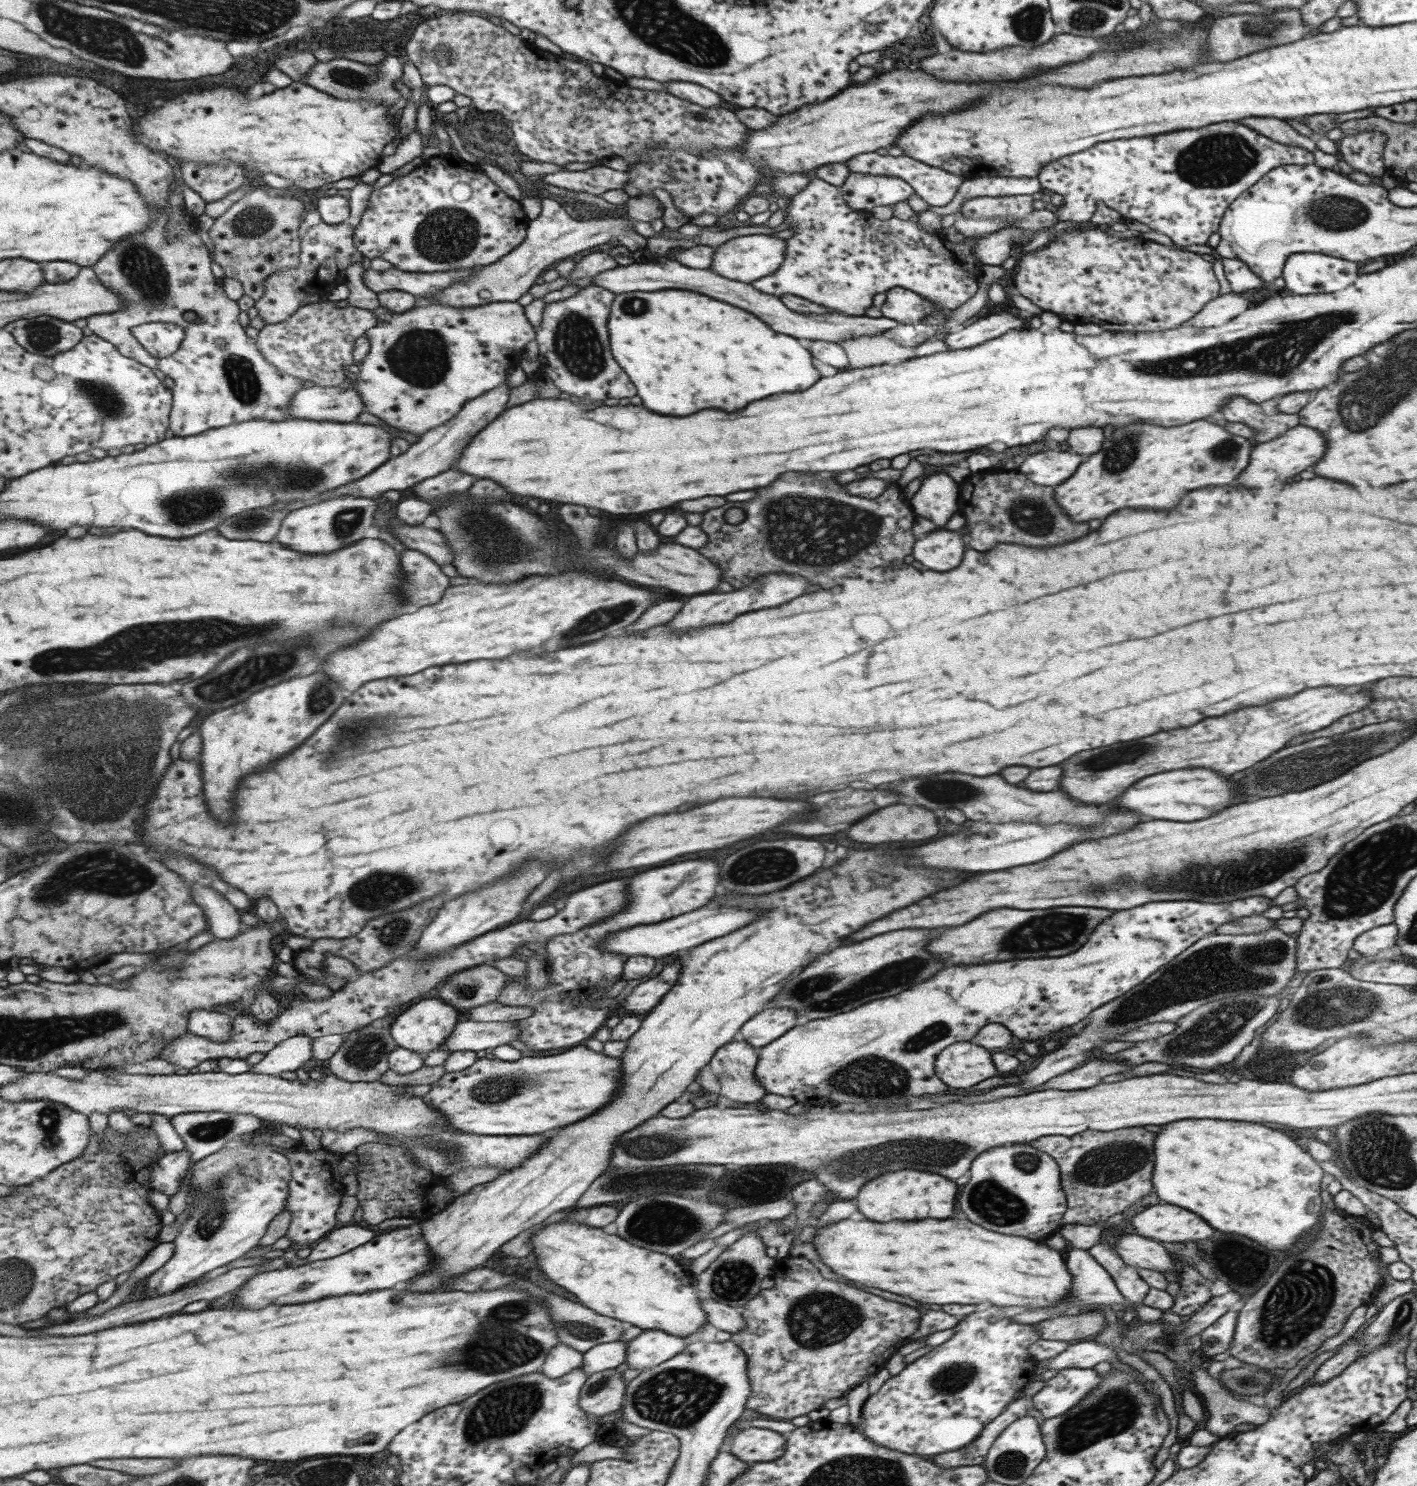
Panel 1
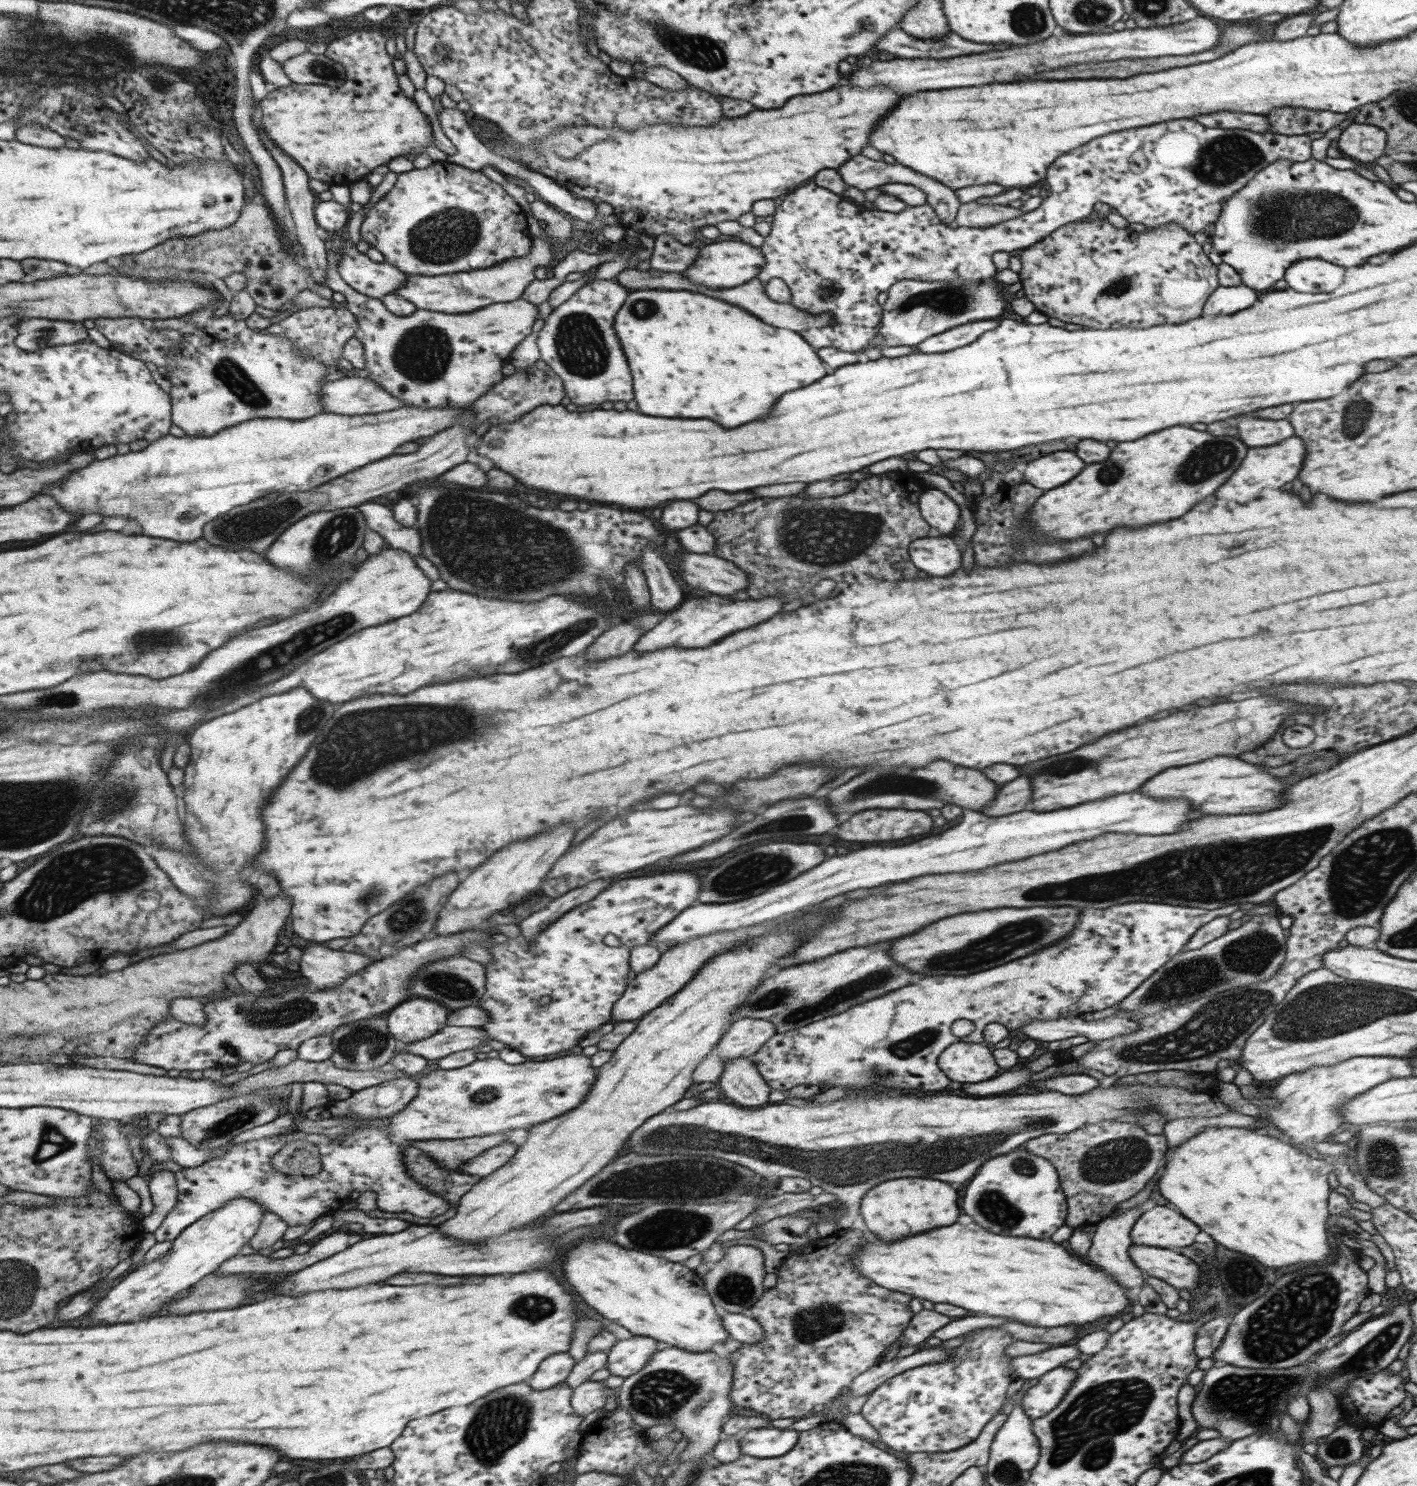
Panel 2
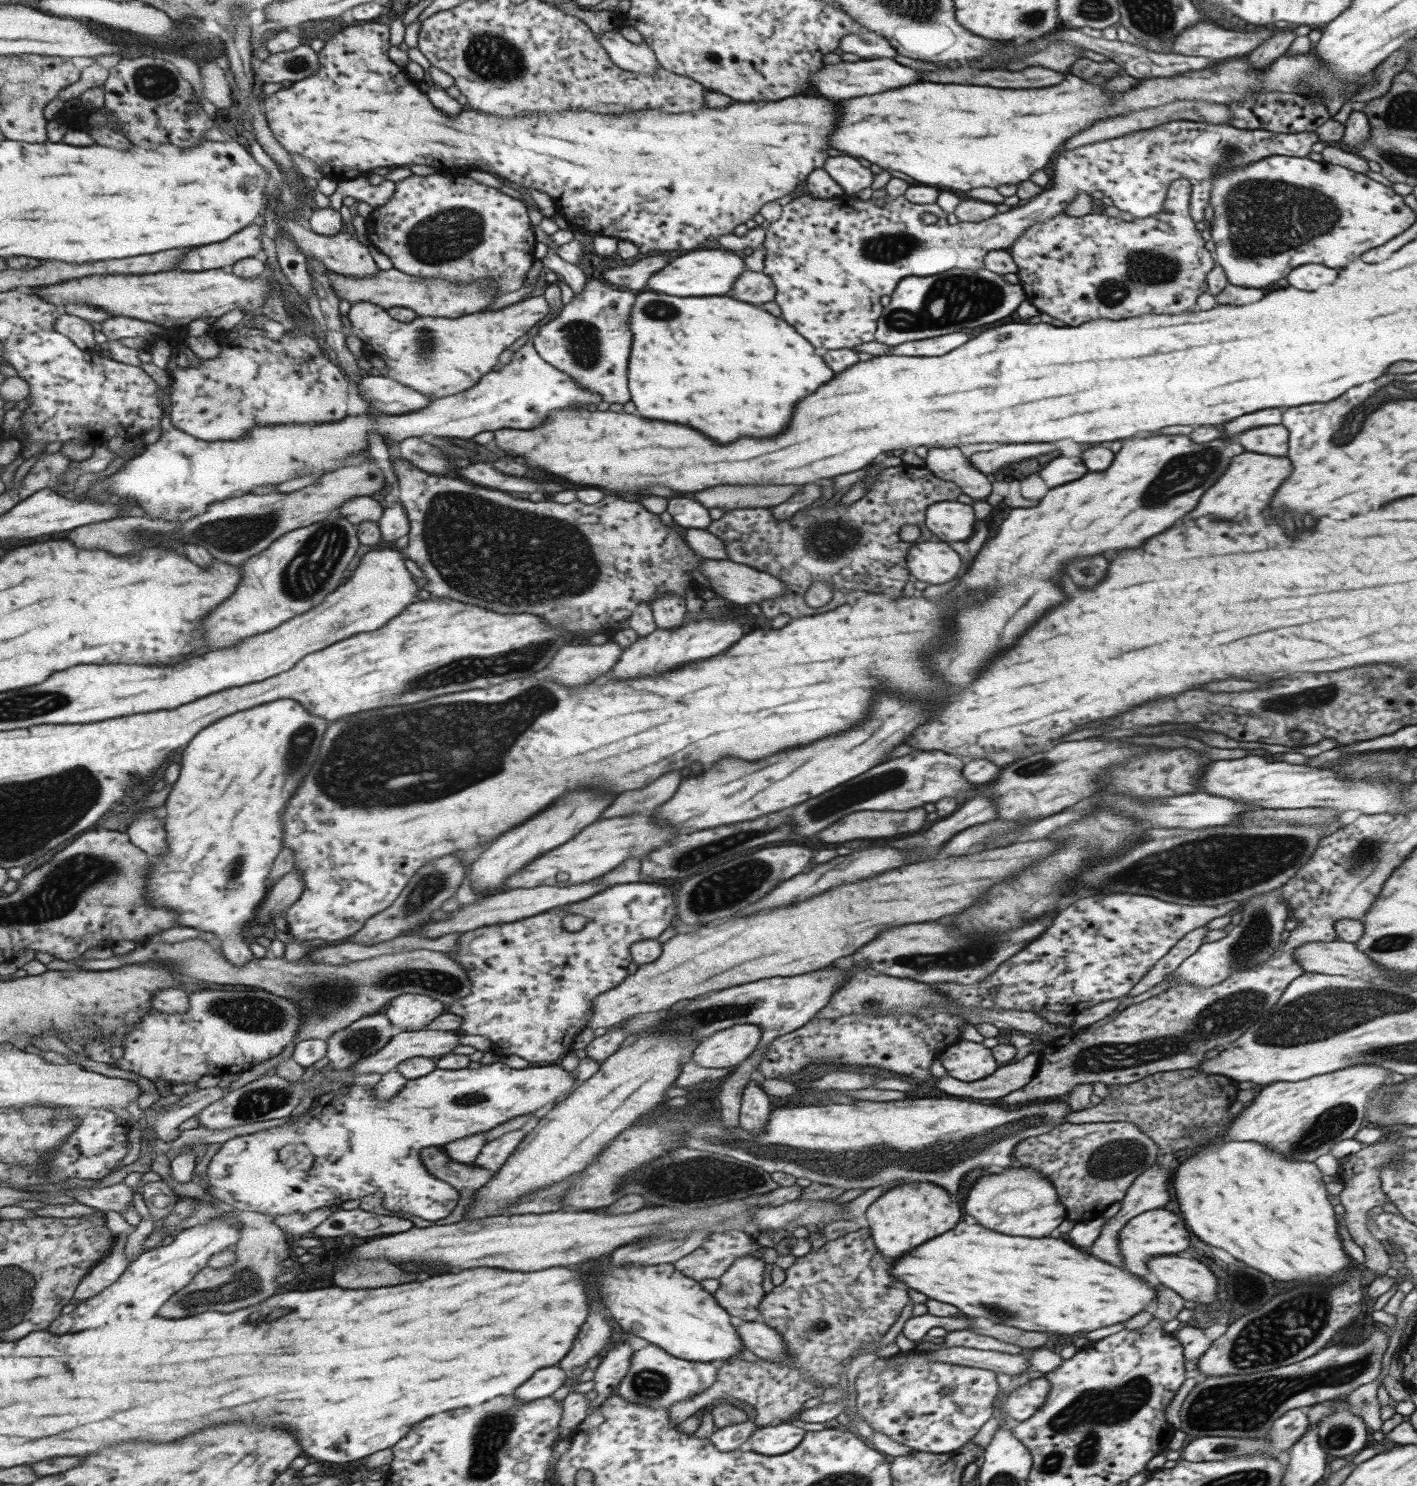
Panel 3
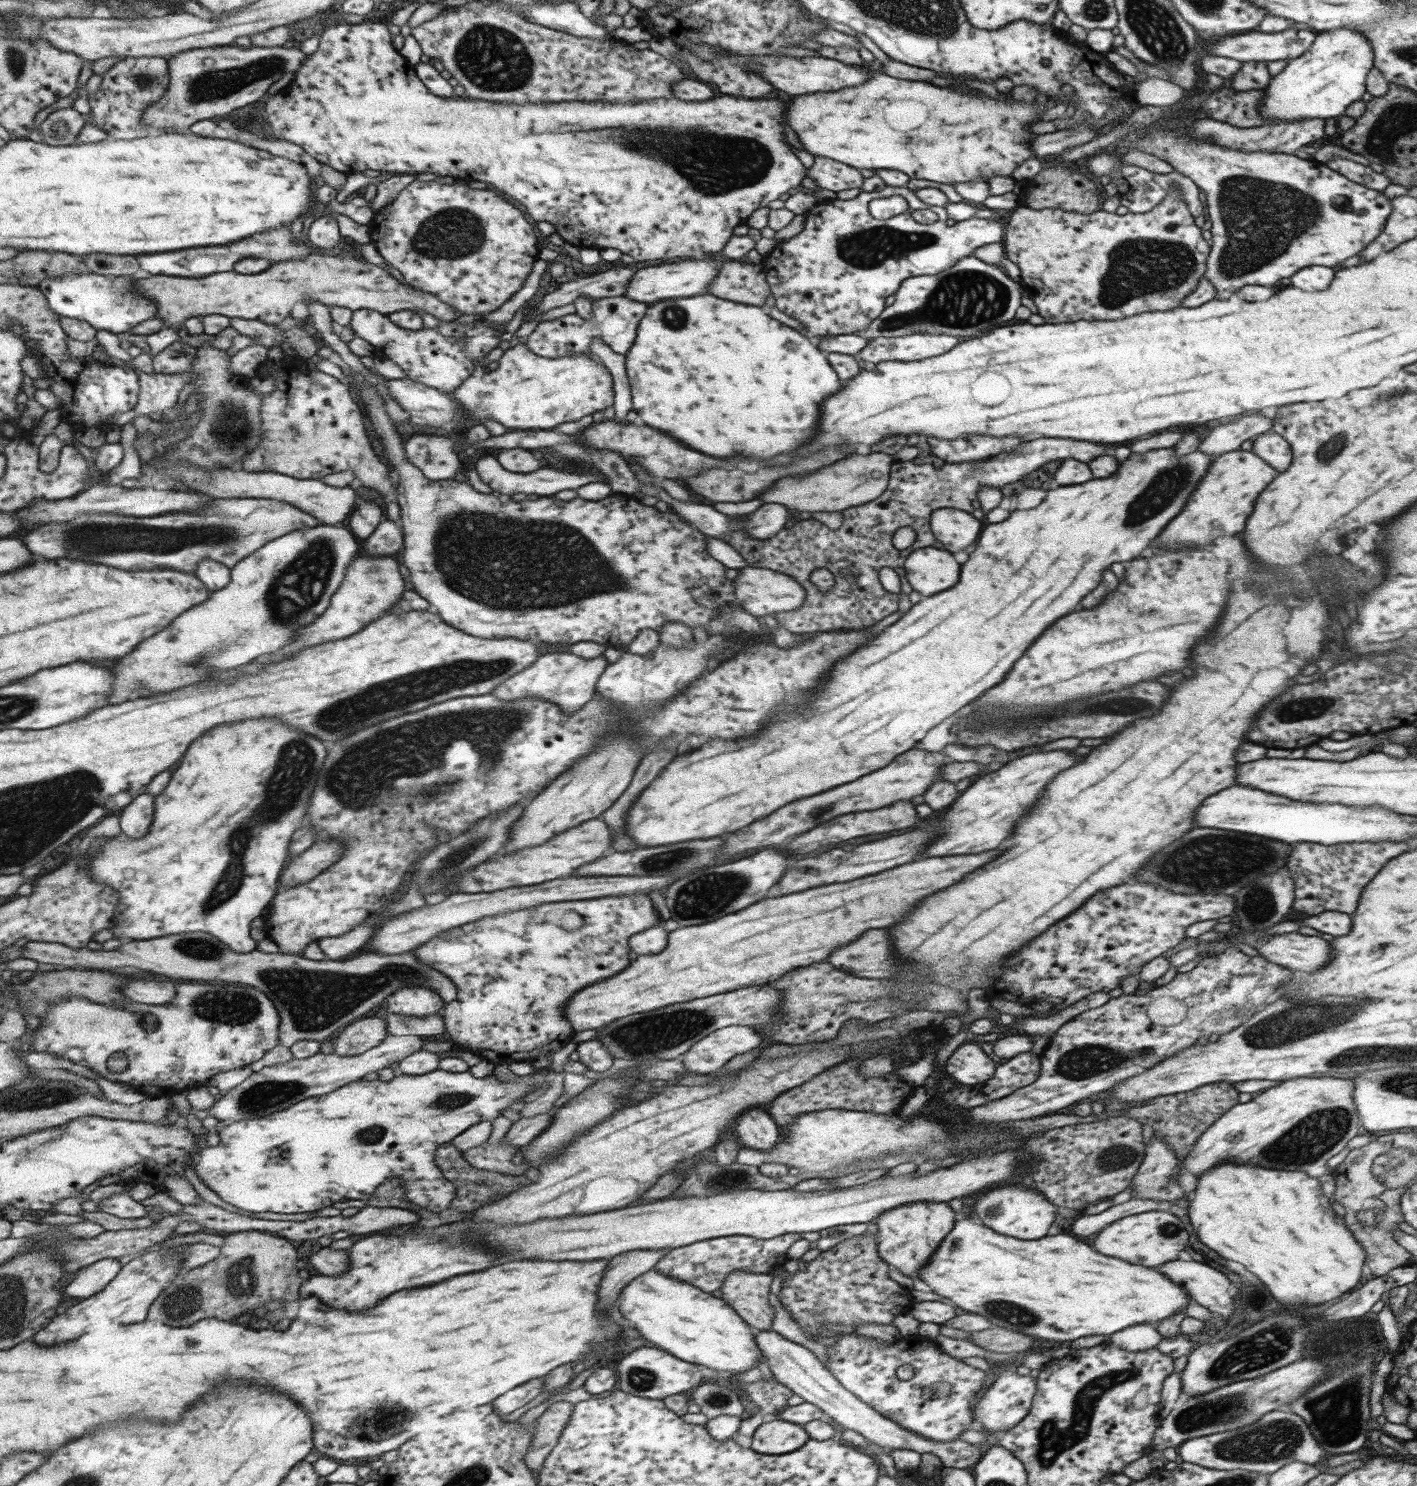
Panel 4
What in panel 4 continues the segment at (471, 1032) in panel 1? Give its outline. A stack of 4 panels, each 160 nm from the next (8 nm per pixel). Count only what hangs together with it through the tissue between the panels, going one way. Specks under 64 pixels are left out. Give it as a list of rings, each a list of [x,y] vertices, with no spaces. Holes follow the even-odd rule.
[[[391,1035],[375,1048],[357,1056],[319,1053],[309,1058],[294,1058],[283,1065],[272,1065],[252,1073],[242,1083],[229,1090],[208,1110],[209,1119],[225,1123],[239,1122],[249,1118],[265,1118],[270,1114],[287,1110],[290,1106],[308,1098],[325,1096],[350,1082],[373,1077],[383,1068],[393,1066],[423,1050],[425,1038],[417,1035]]]

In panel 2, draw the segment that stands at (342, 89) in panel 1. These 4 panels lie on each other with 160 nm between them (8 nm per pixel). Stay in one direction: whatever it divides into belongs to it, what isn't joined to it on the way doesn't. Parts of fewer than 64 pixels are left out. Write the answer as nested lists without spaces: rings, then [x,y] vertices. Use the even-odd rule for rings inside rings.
[[[306,52],[282,65],[288,78],[298,85],[343,86],[348,79],[346,68],[326,54]]]

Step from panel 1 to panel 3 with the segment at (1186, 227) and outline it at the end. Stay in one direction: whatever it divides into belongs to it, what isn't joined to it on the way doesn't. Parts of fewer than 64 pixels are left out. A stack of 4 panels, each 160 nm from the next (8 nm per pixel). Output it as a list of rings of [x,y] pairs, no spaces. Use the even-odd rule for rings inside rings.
[[[1174,120],[1153,128],[1128,132],[1125,136],[1113,140],[1102,140],[1073,150],[1061,151],[1053,164],[1051,184],[1049,183],[1043,192],[1007,212],[994,214],[987,220],[958,222],[954,225],[946,223],[947,214],[934,203],[919,205],[908,202],[903,196],[889,201],[883,188],[873,191],[866,201],[846,193],[833,198],[817,198],[811,194],[803,194],[785,204],[779,218],[770,222],[769,227],[764,230],[764,242],[761,245],[764,252],[762,273],[776,285],[773,301],[779,308],[780,318],[792,326],[797,334],[801,334],[811,346],[825,350],[851,349],[862,342],[874,340],[876,322],[882,314],[879,298],[889,296],[901,278],[928,277],[949,269],[982,268],[987,252],[1008,250],[1026,228],[1036,222],[1045,222],[1048,218],[1063,214],[1073,203],[1077,193],[1089,195],[1093,191],[1102,192],[1103,197],[1113,201],[1117,210],[1127,212],[1134,218],[1147,218],[1161,213],[1169,184],[1173,180],[1185,179],[1190,185],[1189,216],[1195,223],[1204,221],[1203,211],[1209,203],[1211,180],[1220,168],[1247,166],[1261,158],[1275,155],[1303,158],[1309,154],[1311,146],[1317,141],[1319,140],[1314,131],[1283,134],[1268,130],[1233,128],[1227,123],[1207,124]],[[921,214],[935,214],[937,220],[933,224],[924,224],[920,221]]]

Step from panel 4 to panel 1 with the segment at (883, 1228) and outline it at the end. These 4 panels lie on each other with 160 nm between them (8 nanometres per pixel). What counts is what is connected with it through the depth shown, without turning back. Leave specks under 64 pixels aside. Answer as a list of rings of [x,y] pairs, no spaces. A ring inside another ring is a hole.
[[[897,1170],[885,1172],[859,1188],[855,1196],[859,1212],[873,1222],[887,1220],[921,1220],[921,1218],[949,1218],[951,1216],[951,1196],[955,1200],[959,1189],[954,1181],[939,1174],[927,1174],[917,1170]]]

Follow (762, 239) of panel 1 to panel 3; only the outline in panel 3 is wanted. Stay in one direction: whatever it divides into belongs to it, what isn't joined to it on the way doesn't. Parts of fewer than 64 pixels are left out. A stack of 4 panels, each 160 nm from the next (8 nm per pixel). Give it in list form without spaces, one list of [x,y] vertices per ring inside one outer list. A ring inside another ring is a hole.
[[[697,249],[682,253],[670,260],[665,270],[655,272],[645,290],[663,292],[673,296],[723,296],[727,295],[732,284],[744,271],[743,259],[735,252],[725,249]]]

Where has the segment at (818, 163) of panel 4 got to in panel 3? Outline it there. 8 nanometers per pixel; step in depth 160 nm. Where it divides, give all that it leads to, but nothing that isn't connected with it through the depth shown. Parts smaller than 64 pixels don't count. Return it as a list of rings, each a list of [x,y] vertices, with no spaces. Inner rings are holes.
[[[849,156],[829,158],[822,169],[846,194],[855,196],[855,193],[871,187],[873,183],[874,175],[869,171],[868,165],[861,166],[857,160]]]

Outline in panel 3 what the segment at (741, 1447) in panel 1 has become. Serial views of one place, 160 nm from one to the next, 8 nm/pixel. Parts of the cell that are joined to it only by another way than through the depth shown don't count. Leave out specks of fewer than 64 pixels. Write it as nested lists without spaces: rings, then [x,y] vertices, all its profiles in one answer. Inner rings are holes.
[[[781,1422],[777,1426],[763,1426],[752,1432],[749,1436],[751,1450],[763,1456],[773,1456],[793,1450],[806,1431],[790,1422]]]

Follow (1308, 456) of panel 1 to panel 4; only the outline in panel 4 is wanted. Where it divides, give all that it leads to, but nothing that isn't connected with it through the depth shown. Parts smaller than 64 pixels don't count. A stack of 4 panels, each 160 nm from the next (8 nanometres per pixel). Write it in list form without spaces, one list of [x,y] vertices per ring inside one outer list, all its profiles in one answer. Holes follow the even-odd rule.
[[[1238,449],[1214,457],[1205,476],[1189,495],[1189,502],[1185,504],[1181,514],[1177,514],[1177,518],[1173,518],[1169,526],[1165,526],[1165,530],[1159,534],[1159,540],[1153,544],[1153,548],[1159,548],[1159,546],[1191,548],[1197,544],[1205,546],[1207,542],[1219,536],[1233,536],[1235,532],[1243,530],[1257,495],[1277,476],[1277,473],[1251,451],[1245,452]]]

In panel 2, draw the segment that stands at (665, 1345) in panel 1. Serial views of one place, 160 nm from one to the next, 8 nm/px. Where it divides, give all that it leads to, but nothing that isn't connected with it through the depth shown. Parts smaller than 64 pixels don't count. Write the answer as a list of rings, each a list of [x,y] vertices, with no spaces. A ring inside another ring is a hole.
[[[635,1335],[624,1340],[616,1340],[606,1352],[606,1368],[613,1376],[627,1378],[647,1364],[649,1357],[657,1352],[657,1344],[659,1341],[654,1338]]]

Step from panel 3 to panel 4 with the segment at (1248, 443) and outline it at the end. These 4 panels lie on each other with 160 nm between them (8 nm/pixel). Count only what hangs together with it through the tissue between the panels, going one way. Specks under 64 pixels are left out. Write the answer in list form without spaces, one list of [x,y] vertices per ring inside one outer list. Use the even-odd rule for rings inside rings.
[[[1270,431],[1255,435],[1250,445],[1250,451],[1262,458],[1278,473],[1289,468],[1292,459],[1290,446],[1287,441],[1276,432]]]

